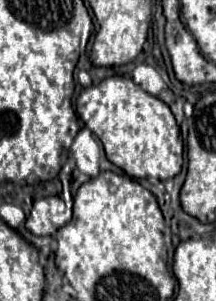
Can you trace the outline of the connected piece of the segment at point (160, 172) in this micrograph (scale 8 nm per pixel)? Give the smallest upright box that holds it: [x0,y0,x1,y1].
[77,75,183,179]

